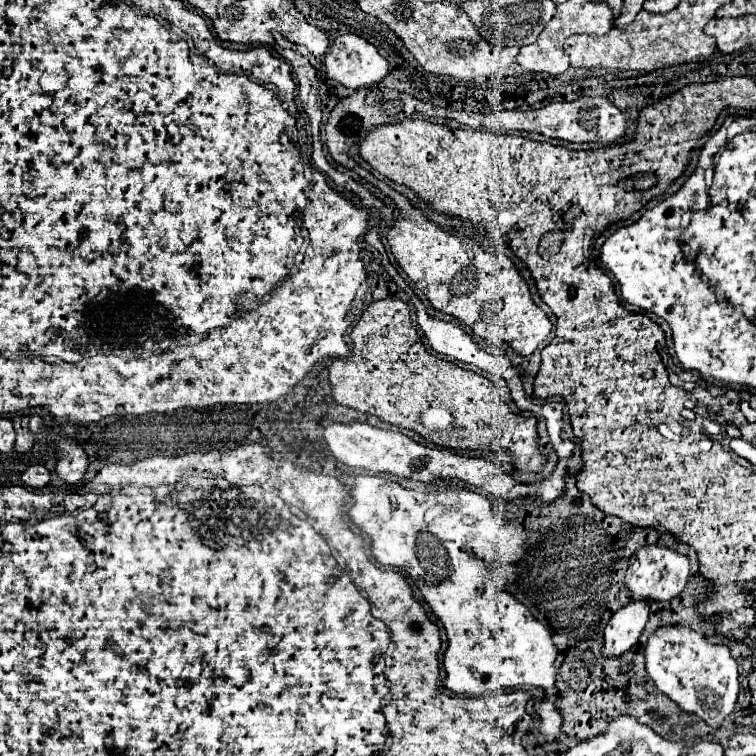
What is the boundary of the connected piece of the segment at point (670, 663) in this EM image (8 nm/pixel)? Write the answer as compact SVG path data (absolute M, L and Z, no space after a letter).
M662 626L654 636L650 636L644 654L646 654L646 670L654 680L656 688L670 700L674 700L682 710L696 714L714 730L720 728L724 718L732 714L732 706L736 706L736 698L740 692L740 682L738 682L738 664L726 646L714 646L702 634L684 626L668 626L668 628Z

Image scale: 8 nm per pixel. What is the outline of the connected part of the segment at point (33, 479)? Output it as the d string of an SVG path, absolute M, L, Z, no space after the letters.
M40 464L28 466L28 470L22 474L22 482L30 488L44 488L50 484L50 472Z

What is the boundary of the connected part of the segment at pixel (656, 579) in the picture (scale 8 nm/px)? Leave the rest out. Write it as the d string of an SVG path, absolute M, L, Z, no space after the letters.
M644 546L638 548L636 554L630 558L630 566L626 570L624 586L628 590L630 600L644 600L644 602L666 602L676 598L690 576L688 558L678 554L674 548L660 548L660 546Z

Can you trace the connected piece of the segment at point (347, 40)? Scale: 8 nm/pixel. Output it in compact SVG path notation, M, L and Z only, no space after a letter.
M342 34L326 54L328 78L346 88L362 88L380 82L388 74L388 62L378 50L356 34Z

